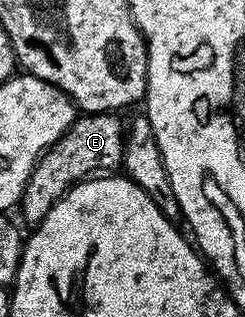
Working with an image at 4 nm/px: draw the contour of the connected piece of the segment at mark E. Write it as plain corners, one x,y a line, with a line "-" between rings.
113,112
88,113
79,116
70,124
70,129
64,136
39,157
24,187
20,202
22,217
30,227
39,225
48,215
48,211
52,211
55,203
73,185
95,176
99,171
114,171
121,166
126,139
124,121
118,117
121,116

